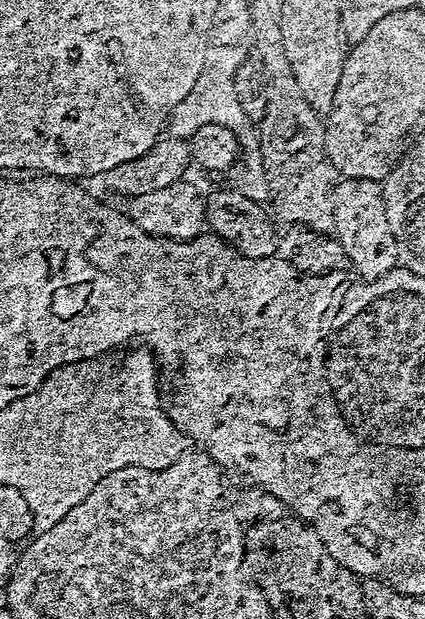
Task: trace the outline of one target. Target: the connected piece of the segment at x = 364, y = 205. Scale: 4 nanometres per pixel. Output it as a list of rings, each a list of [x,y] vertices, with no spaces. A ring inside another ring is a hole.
[[[342,178],[333,188],[333,212],[335,238],[343,245],[348,266],[358,271],[365,281],[381,279],[398,266],[397,242],[387,225],[385,199],[381,195],[382,184],[372,180]]]

